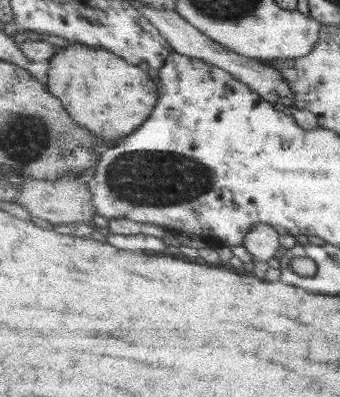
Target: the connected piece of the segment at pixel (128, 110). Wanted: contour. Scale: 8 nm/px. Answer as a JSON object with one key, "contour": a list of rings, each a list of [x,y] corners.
{"contour":[[[84,44],[62,47],[51,59],[48,87],[66,103],[76,123],[89,129],[99,140],[117,146],[151,118],[160,101],[160,82],[154,81],[146,66],[132,65],[112,51]]]}

